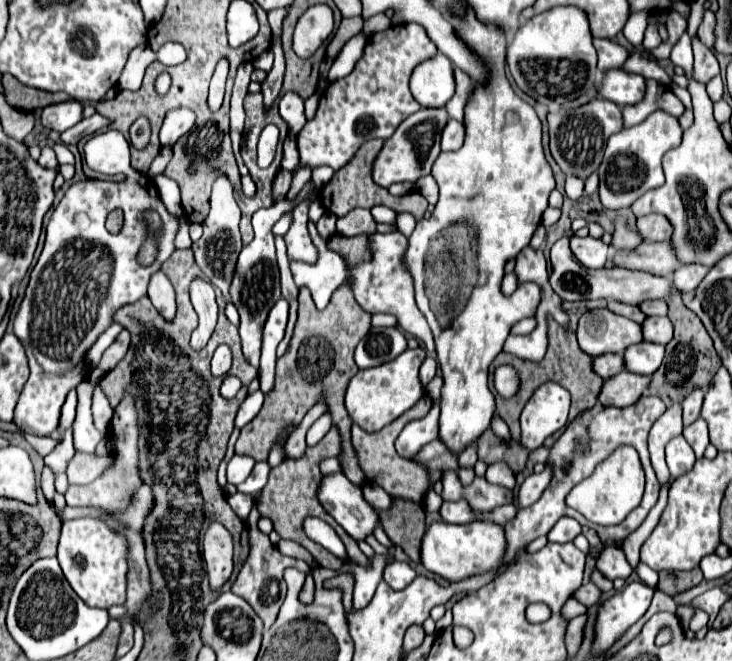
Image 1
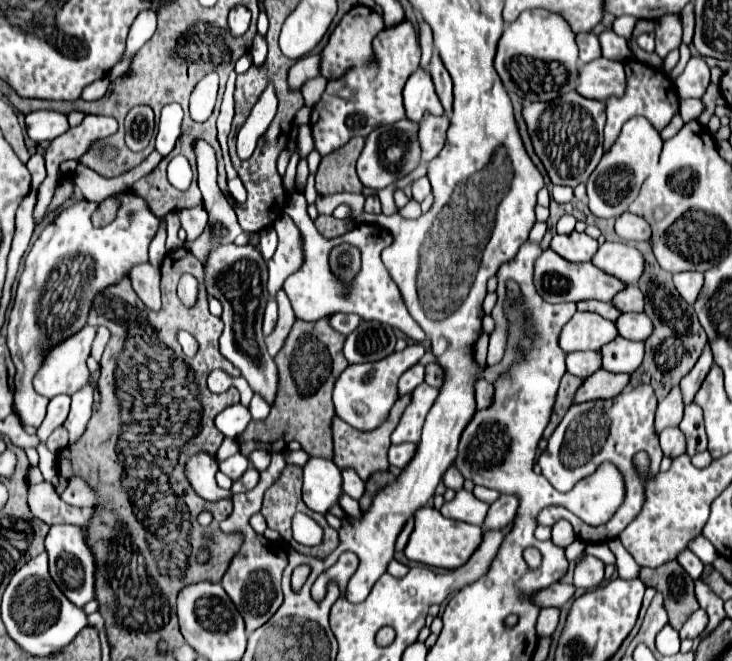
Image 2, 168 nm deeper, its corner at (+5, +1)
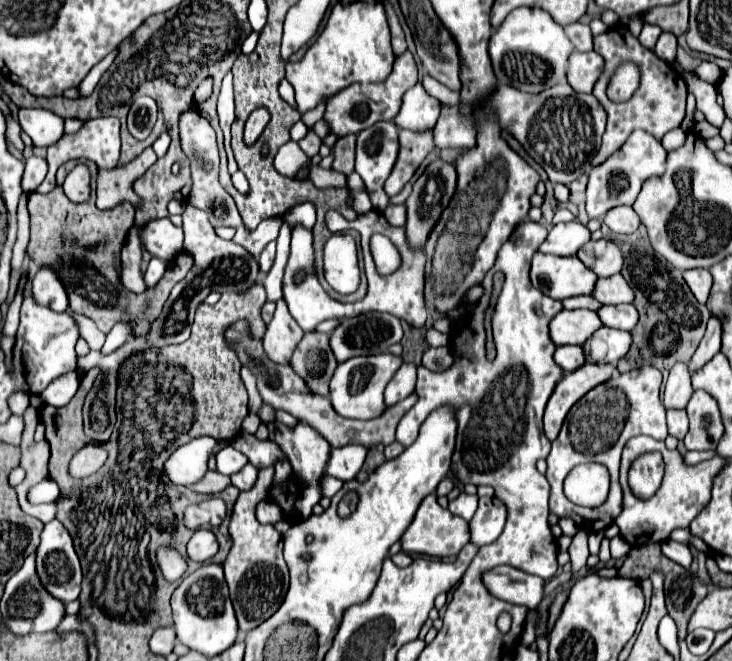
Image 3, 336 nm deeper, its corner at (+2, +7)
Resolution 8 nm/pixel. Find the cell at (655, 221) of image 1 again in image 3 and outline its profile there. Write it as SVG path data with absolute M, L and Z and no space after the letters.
M619 206L619 208L611 208L607 212L605 224L617 234L633 234L639 228L641 220L631 206Z

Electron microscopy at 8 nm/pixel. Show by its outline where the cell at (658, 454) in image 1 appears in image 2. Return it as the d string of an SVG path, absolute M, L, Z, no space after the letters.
M674 386L668 396L658 404L658 412L656 412L656 430L662 432L666 426L678 426L682 420L682 410L684 410L684 402L682 402L682 392L678 386Z

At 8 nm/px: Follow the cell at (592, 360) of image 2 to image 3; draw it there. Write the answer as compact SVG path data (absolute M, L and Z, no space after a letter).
M557 346L553 358L565 372L575 372L585 364L585 354L581 352L581 346Z

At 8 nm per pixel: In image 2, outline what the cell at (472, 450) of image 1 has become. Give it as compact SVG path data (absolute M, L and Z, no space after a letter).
M450 466L446 470L446 474L444 474L444 486L446 488L452 488L454 492L458 492L462 488L462 484L464 484L462 474L458 474L458 470L454 470L454 466Z

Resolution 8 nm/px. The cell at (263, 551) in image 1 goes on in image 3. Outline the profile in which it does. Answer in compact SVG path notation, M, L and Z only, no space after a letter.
M273 466L259 470L255 486L239 494L229 522L233 546L227 560L223 562L223 568L241 634L257 628L261 622L271 618L279 610L289 586L289 570L283 560L283 536L277 534L273 526L261 526L259 520L255 518L255 508L259 500L265 500L269 496L273 474L275 474Z

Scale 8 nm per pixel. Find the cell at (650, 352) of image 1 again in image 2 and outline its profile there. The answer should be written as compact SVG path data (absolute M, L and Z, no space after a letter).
M618 336L606 346L602 346L600 354L602 354L604 370L632 374L638 368L638 364L642 364L644 342L632 342L632 340L624 340L622 336Z

